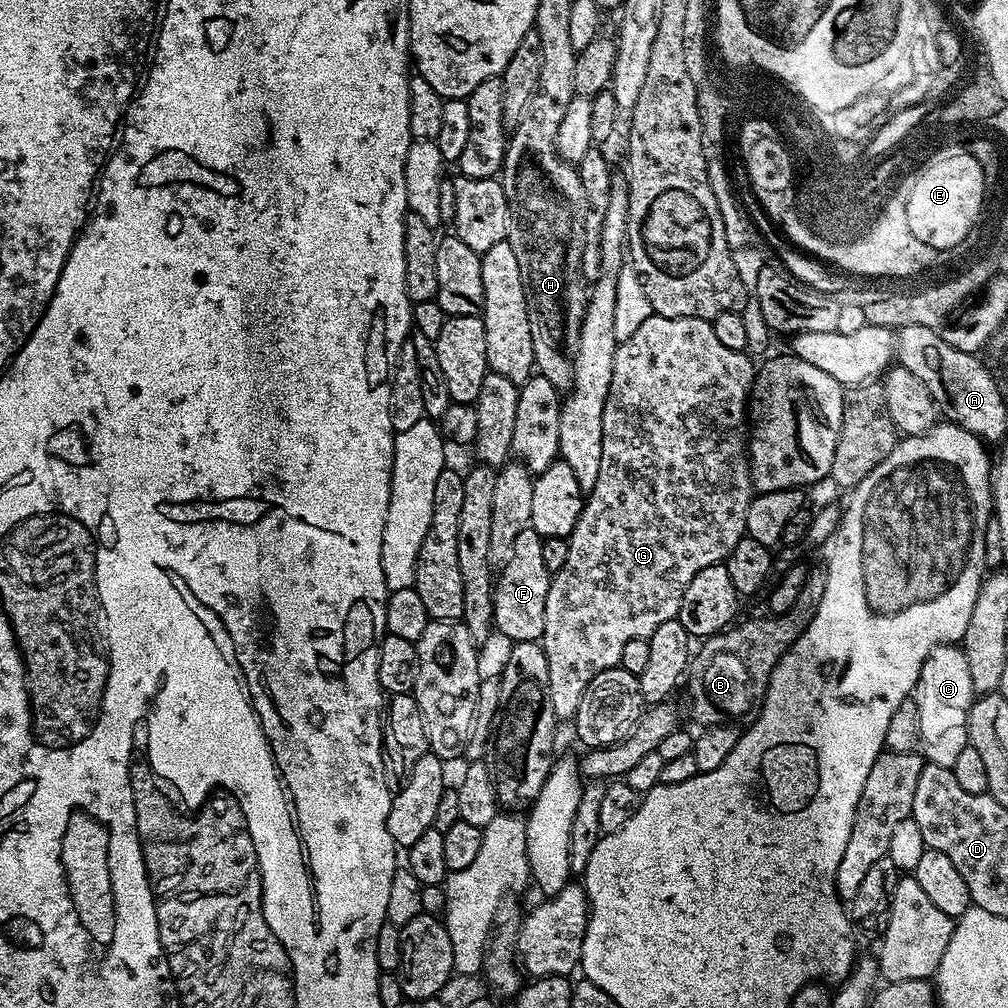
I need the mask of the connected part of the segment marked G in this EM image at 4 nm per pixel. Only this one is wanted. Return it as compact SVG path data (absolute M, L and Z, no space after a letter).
M653 315L646 318L646 322L642 322L642 326L638 326L638 330L630 338L619 341L616 353L614 354L614 366L612 367L612 377L610 378L610 390L606 398L606 406L602 414L602 467L598 473L598 486L594 486L592 492L587 493L584 509L578 518L578 522L574 526L572 535L567 537L568 553L566 554L566 563L562 566L562 570L558 570L548 581L548 593L546 594L546 614L544 615L544 635L542 637L542 647L546 654L546 662L550 670L550 702L554 702L554 714L557 721L571 721L576 715L578 706L582 702L582 694L586 694L586 686L590 686L590 682L598 675L602 674L602 670L610 670L617 667L622 658L622 649L625 648L626 642L634 642L635 640L647 640L654 634L654 630L658 630L658 626L662 626L662 622L670 622L677 619L680 615L680 607L682 606L682 594L686 594L686 586L690 586L690 578L694 578L694 574L698 574L698 570L706 570L706 566L714 566L715 564L727 561L728 555L734 550L734 546L738 546L738 542L747 533L746 514L750 510L750 502L754 495L752 486L752 465L750 463L750 432L744 428L744 415L750 412L750 393L753 384L756 383L757 365L752 365L753 357L747 351L739 352L738 350L729 350L727 346L722 346L722 342L718 342L717 336L714 335L712 329L712 321L703 320L702 318L666 318L665 316Z

